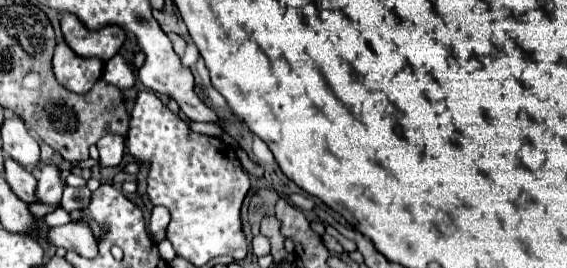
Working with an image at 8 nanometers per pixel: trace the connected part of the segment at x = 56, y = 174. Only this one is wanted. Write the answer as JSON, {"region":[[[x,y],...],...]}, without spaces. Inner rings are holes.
{"region":[[[43,163],[39,171],[39,183],[37,183],[39,203],[61,201],[63,189],[65,189],[65,179],[61,177],[61,169],[55,163]]]}

